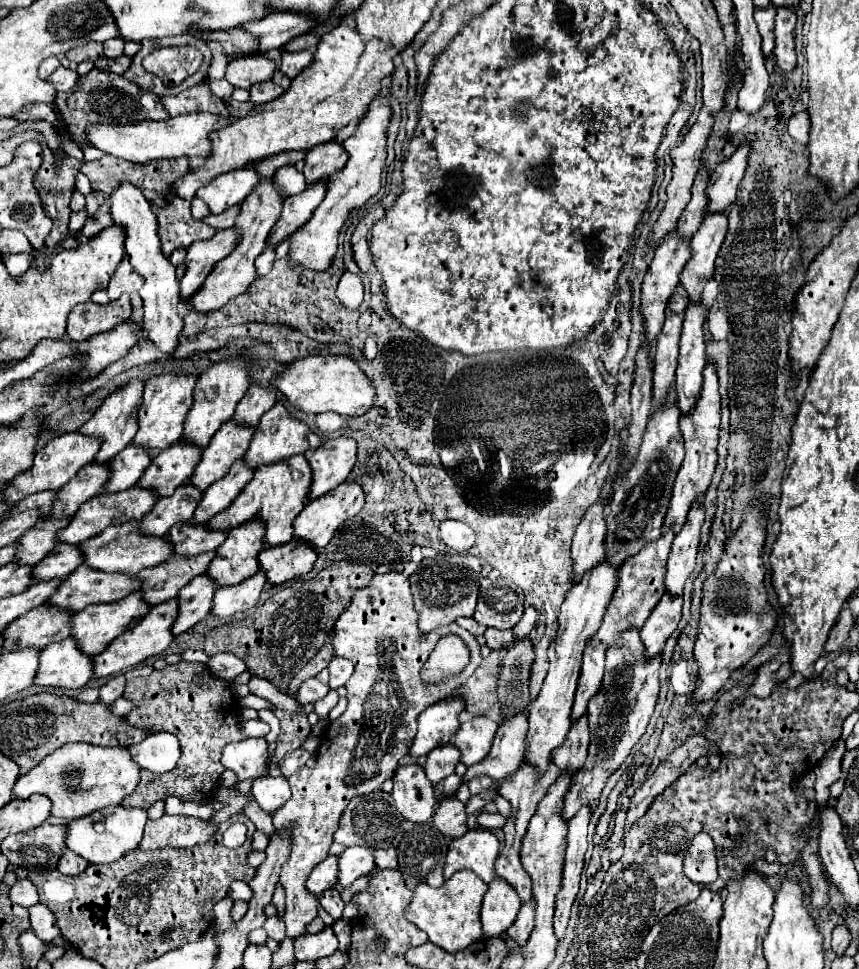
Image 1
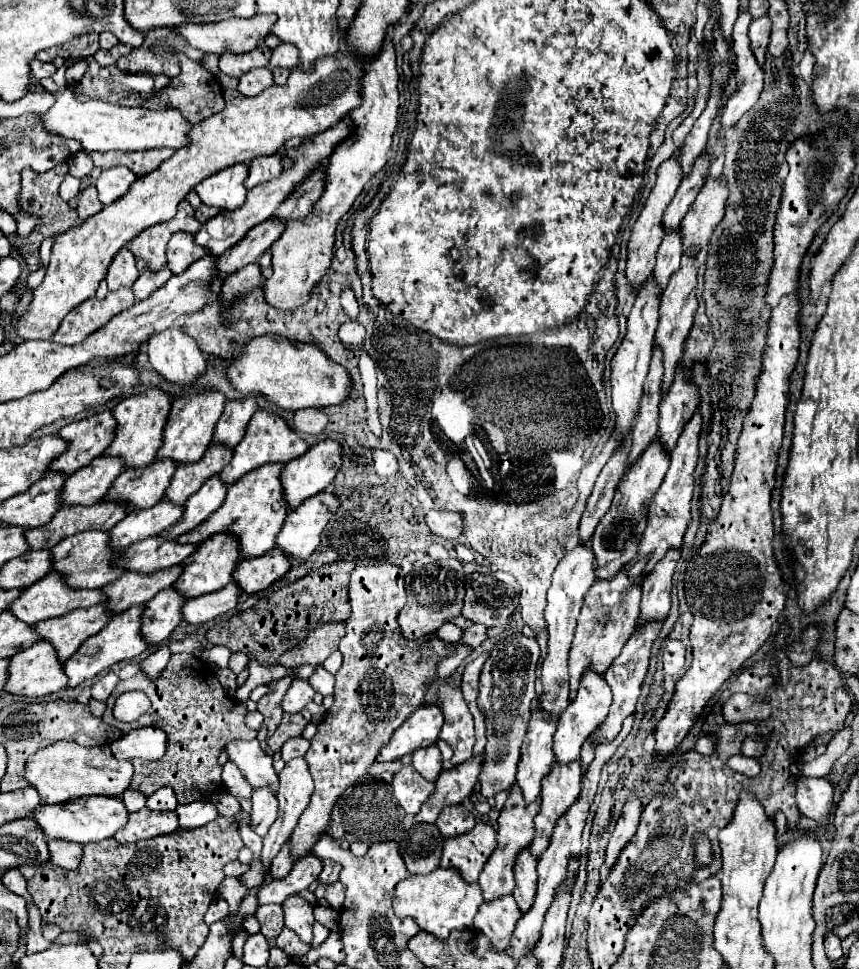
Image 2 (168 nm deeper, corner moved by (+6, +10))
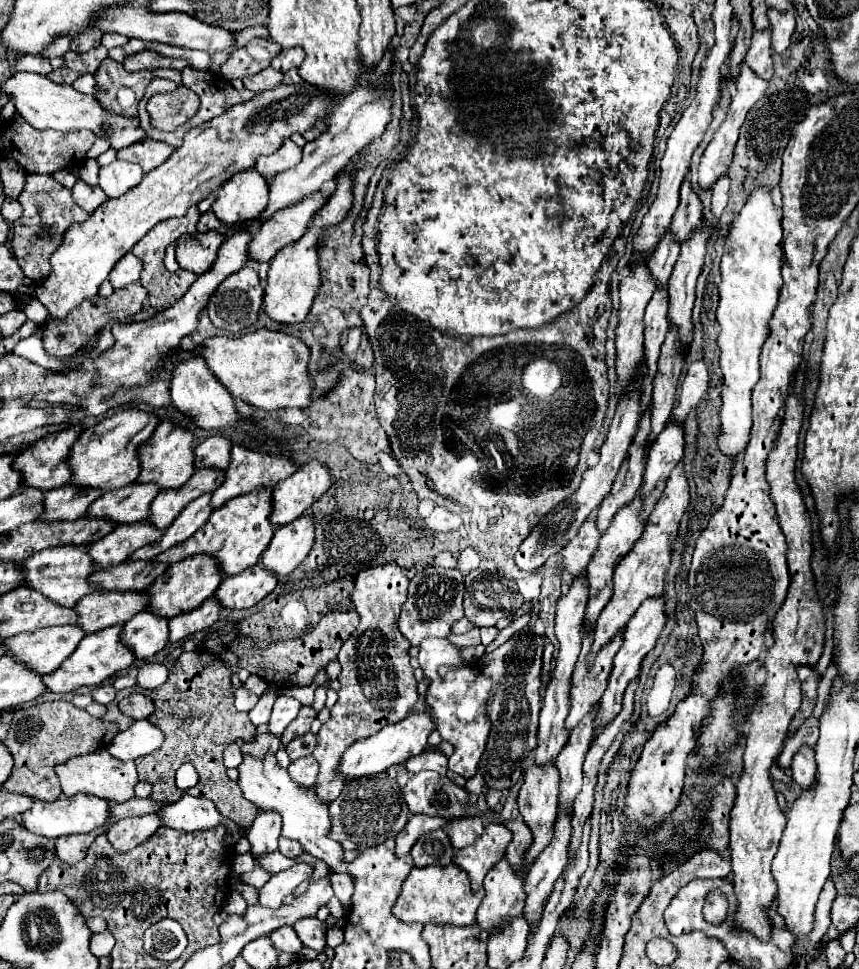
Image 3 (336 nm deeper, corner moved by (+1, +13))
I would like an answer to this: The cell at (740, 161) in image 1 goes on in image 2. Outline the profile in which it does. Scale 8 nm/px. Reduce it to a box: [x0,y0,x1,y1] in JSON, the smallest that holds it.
[682,175,726,255]

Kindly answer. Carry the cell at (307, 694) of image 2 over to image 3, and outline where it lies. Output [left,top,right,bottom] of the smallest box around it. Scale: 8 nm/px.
[269,696,301,736]

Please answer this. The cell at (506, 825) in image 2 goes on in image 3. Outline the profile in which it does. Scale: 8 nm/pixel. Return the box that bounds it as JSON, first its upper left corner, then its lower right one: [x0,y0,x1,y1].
[477,858,525,934]

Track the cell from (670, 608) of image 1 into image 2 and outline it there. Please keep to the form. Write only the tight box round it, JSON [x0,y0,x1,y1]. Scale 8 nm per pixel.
[580,621,662,769]

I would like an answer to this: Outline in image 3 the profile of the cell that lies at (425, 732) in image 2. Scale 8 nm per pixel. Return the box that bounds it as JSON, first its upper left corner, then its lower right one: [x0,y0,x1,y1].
[339,712,435,780]

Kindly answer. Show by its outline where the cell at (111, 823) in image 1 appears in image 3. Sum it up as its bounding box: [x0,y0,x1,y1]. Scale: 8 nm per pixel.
[21,794,109,838]

